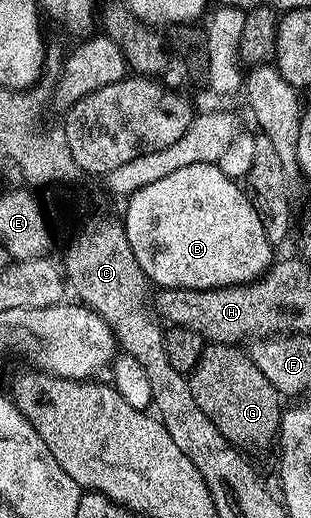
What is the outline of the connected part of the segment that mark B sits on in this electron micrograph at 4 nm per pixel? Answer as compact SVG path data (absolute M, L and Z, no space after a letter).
M214 162L189 164L189 168L177 168L177 172L169 172L169 176L163 177L162 180L156 180L154 184L145 184L145 188L130 194L126 202L127 211L121 214L123 231L129 240L129 248L133 248L133 256L137 260L137 264L141 264L145 276L156 287L168 290L173 288L208 290L222 286L240 286L242 282L254 282L255 279L263 277L273 265L273 257L271 258L273 244L265 236L265 228L261 224L259 213L255 211L255 205L251 202L246 189L236 179L225 176L225 172L221 172L221 168Z

